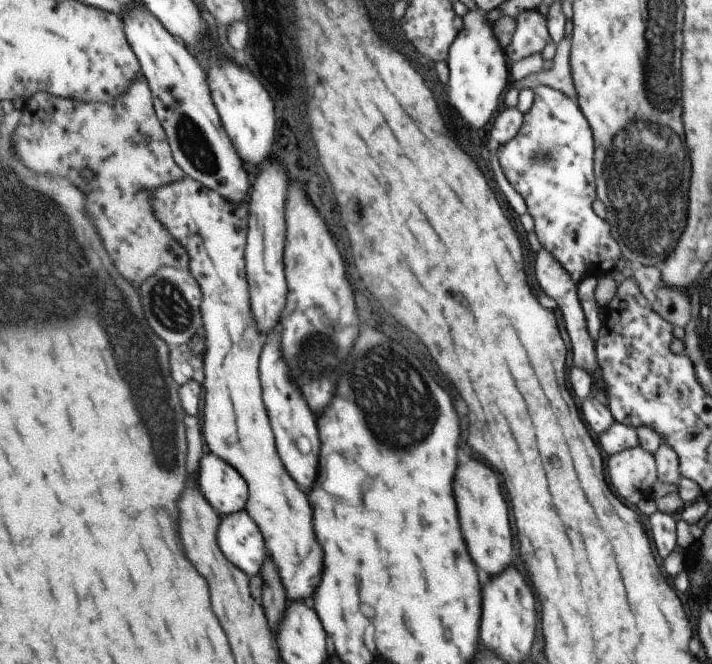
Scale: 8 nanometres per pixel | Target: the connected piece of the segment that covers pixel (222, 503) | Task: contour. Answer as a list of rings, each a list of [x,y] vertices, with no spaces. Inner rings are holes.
[[[209,452],[201,458],[199,484],[211,506],[215,506],[221,516],[247,510],[251,498],[247,478],[243,478],[243,474],[235,466],[225,462],[219,454]]]

